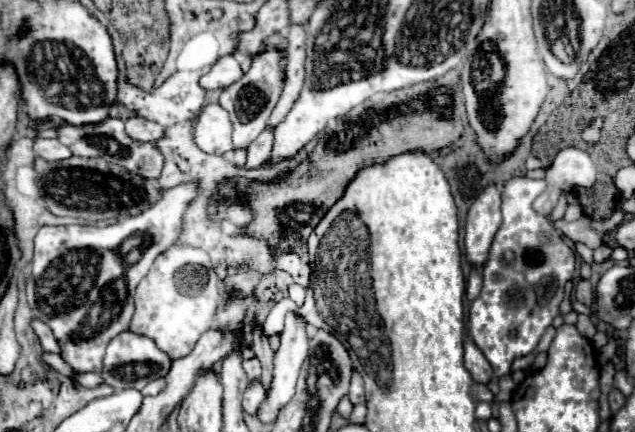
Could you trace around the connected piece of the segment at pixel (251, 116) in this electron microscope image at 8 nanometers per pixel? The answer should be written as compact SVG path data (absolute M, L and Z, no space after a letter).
M276 32L274 36L268 36L264 40L264 48L258 54L254 54L252 66L246 72L246 76L242 76L238 82L222 90L220 104L230 112L230 118L234 122L234 136L232 136L234 148L250 146L258 138L258 134L266 128L268 118L284 88L284 70L280 64L284 58L288 58L288 40L280 32Z

